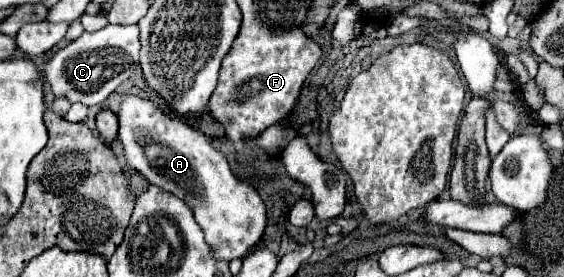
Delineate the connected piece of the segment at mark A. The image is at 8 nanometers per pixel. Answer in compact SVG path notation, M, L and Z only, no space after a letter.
M126 96L124 102L120 104L118 110L118 142L122 144L122 152L126 162L148 180L148 184L154 184L158 188L164 188L168 192L172 192L174 196L178 196L180 200L184 200L192 212L196 222L200 224L200 228L206 234L206 242L214 248L214 254L220 260L234 260L234 258L242 258L246 254L248 248L252 248L264 234L264 226L266 226L266 206L262 202L262 198L258 196L258 192L236 180L226 156L216 150L208 140L208 136L200 130L194 130L192 126L188 126L186 122L182 122L178 116L164 112L162 108L158 108L156 104L152 104L146 98L140 96Z

